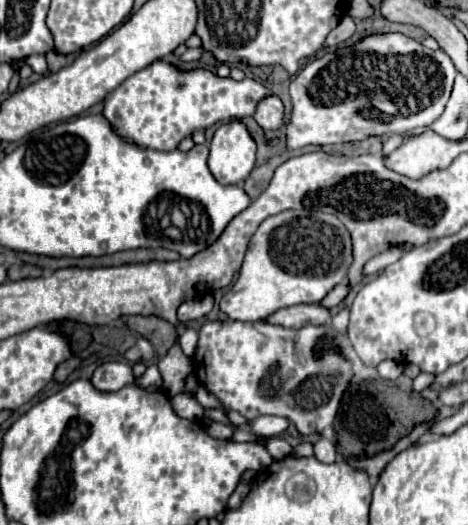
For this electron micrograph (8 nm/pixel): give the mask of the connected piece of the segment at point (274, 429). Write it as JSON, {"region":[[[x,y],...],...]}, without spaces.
{"region":[[[260,416],[260,418],[254,418],[248,422],[248,430],[254,432],[256,436],[262,436],[262,438],[278,436],[288,426],[290,426],[290,422],[280,416]]]}

